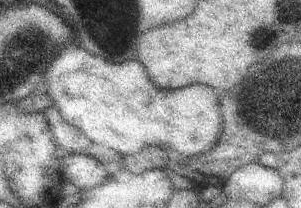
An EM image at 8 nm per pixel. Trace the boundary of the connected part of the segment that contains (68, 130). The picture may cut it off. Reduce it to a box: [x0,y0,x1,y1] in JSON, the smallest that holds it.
[44,104,93,154]

